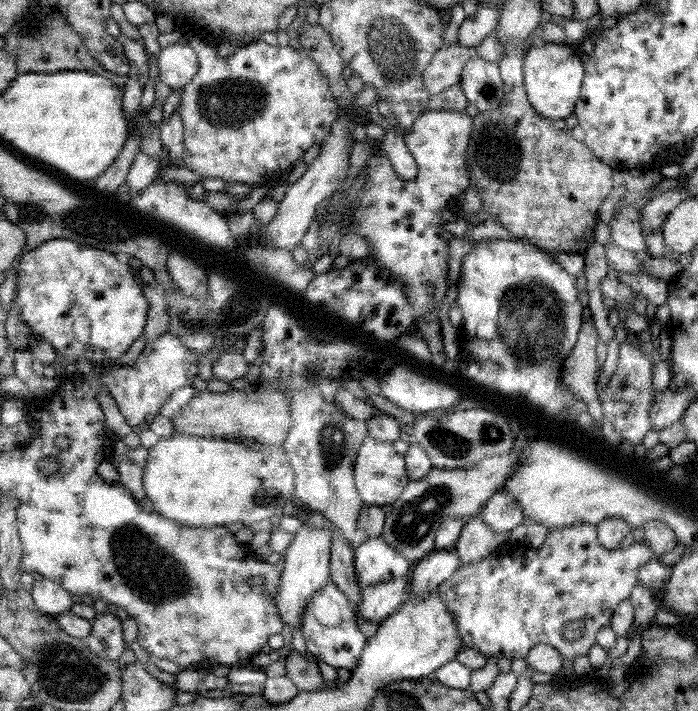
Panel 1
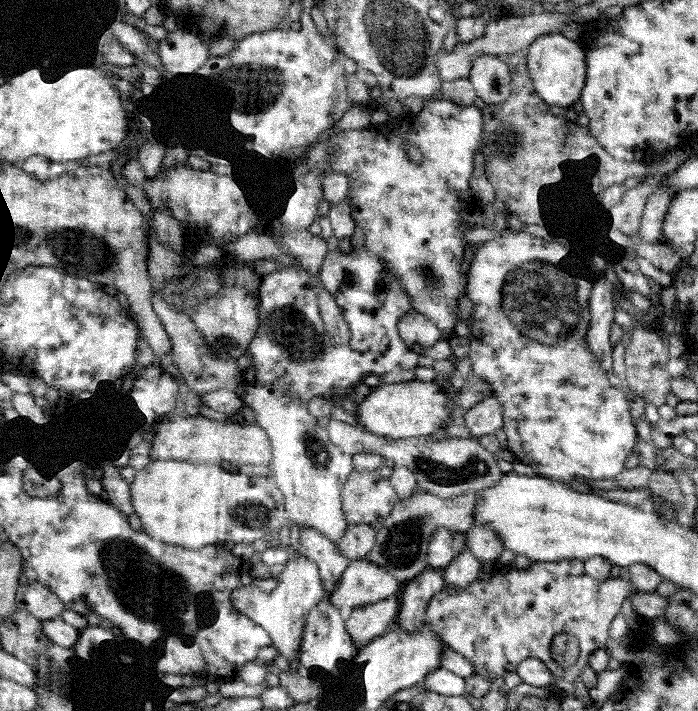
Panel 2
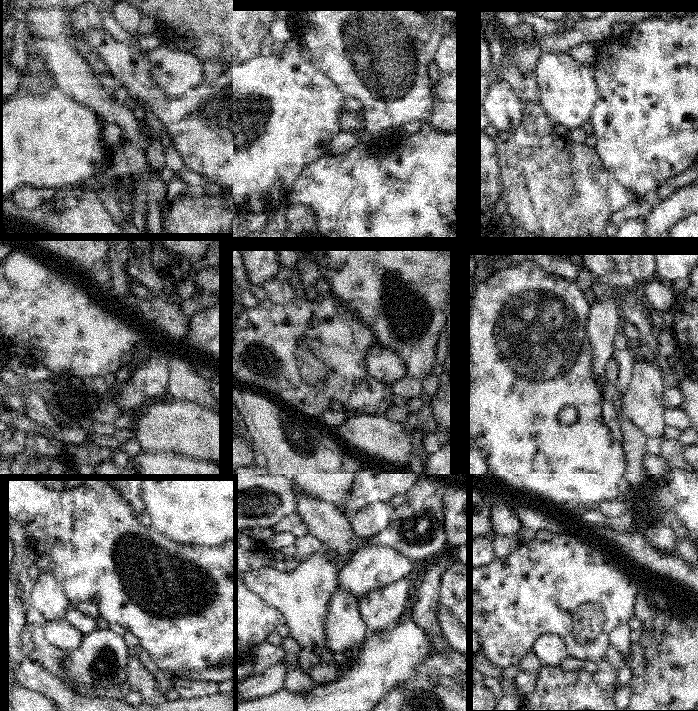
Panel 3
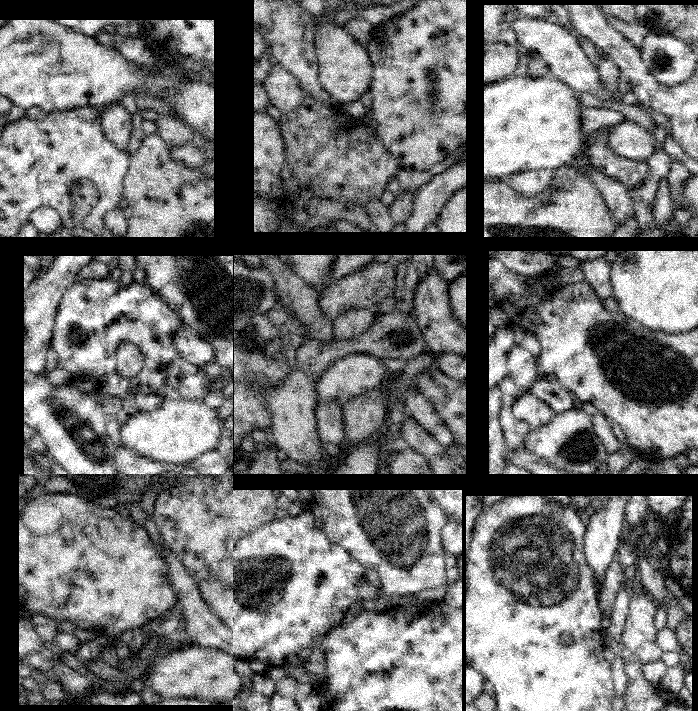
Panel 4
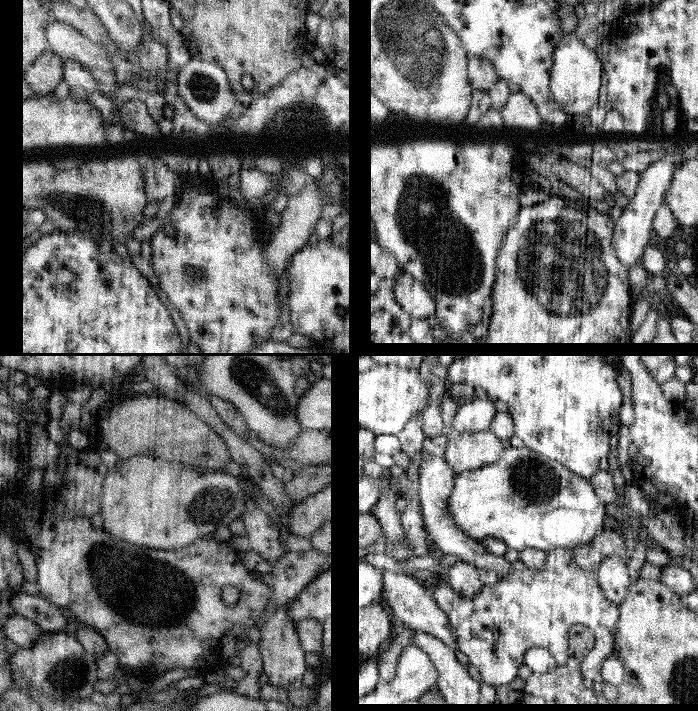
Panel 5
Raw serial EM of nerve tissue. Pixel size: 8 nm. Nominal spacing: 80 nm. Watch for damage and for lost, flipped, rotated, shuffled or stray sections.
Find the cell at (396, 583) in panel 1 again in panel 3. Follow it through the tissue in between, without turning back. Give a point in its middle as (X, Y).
(382, 609)

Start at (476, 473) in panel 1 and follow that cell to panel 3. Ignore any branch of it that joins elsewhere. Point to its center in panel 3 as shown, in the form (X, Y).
(415, 528)

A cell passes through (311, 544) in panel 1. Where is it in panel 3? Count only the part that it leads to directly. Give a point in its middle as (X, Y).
(303, 595)

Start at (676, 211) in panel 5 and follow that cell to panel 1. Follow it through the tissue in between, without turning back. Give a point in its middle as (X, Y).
(687, 226)

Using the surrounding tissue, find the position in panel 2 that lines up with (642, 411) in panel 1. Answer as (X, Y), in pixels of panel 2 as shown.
(661, 376)

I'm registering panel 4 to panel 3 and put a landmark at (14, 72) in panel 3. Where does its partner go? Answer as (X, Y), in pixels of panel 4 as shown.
(510, 52)

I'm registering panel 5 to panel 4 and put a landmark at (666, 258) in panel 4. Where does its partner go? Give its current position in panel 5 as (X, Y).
(159, 468)

